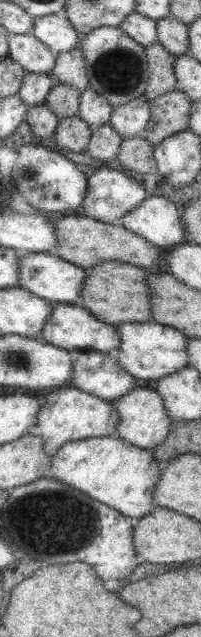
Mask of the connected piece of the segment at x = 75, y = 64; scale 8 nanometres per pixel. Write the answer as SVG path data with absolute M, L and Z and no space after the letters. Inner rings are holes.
M81 49L55 54L55 64L50 75L56 83L71 86L79 93L89 88Z

